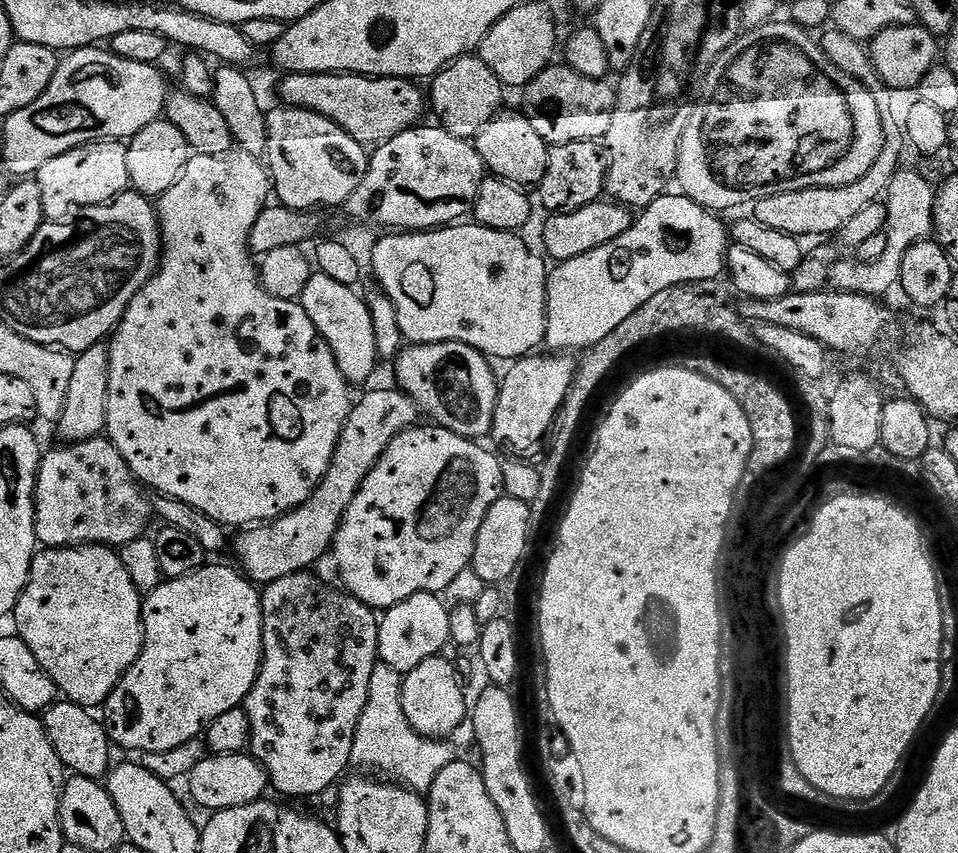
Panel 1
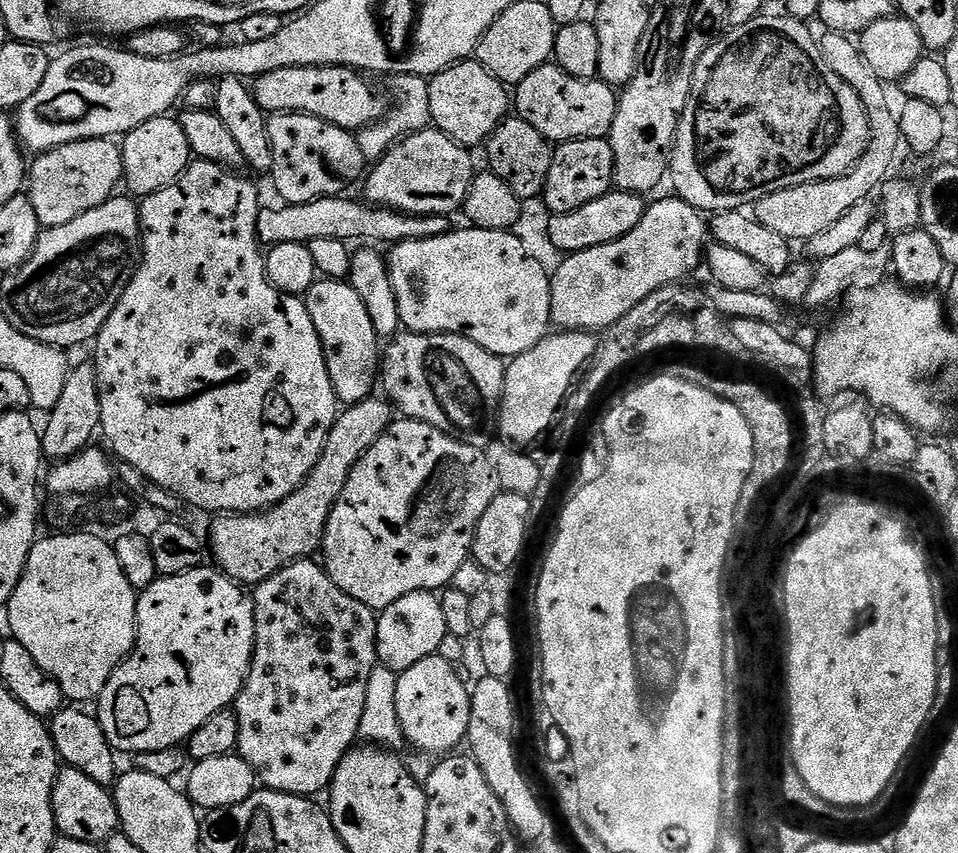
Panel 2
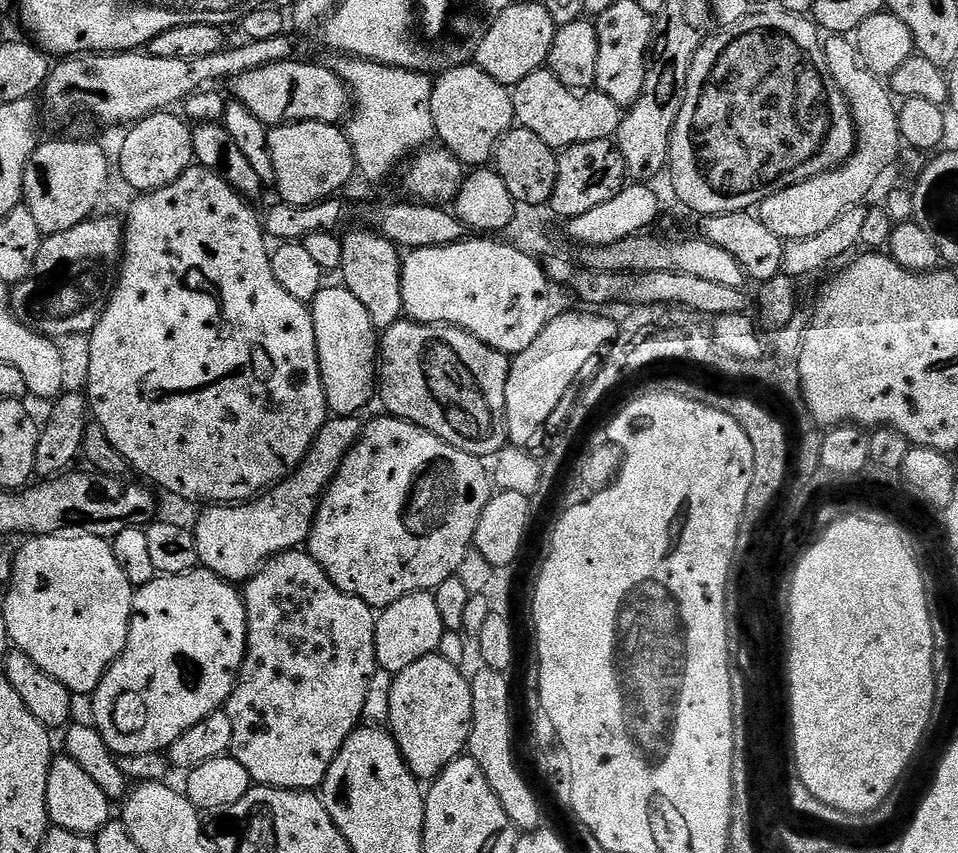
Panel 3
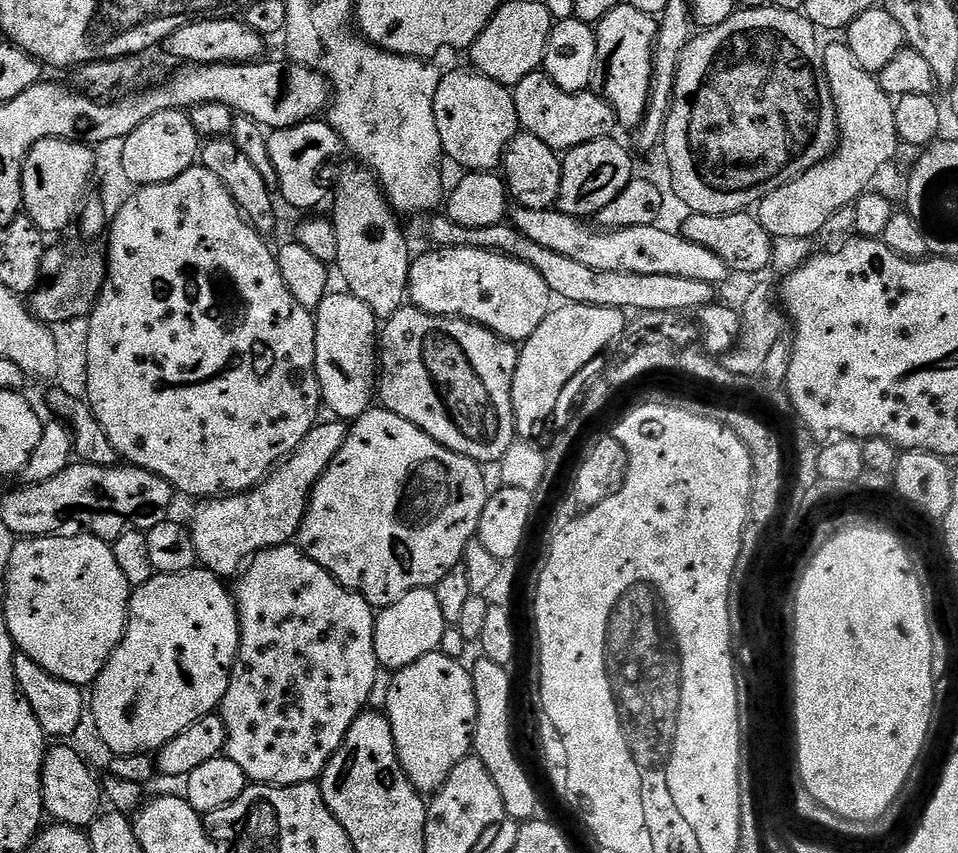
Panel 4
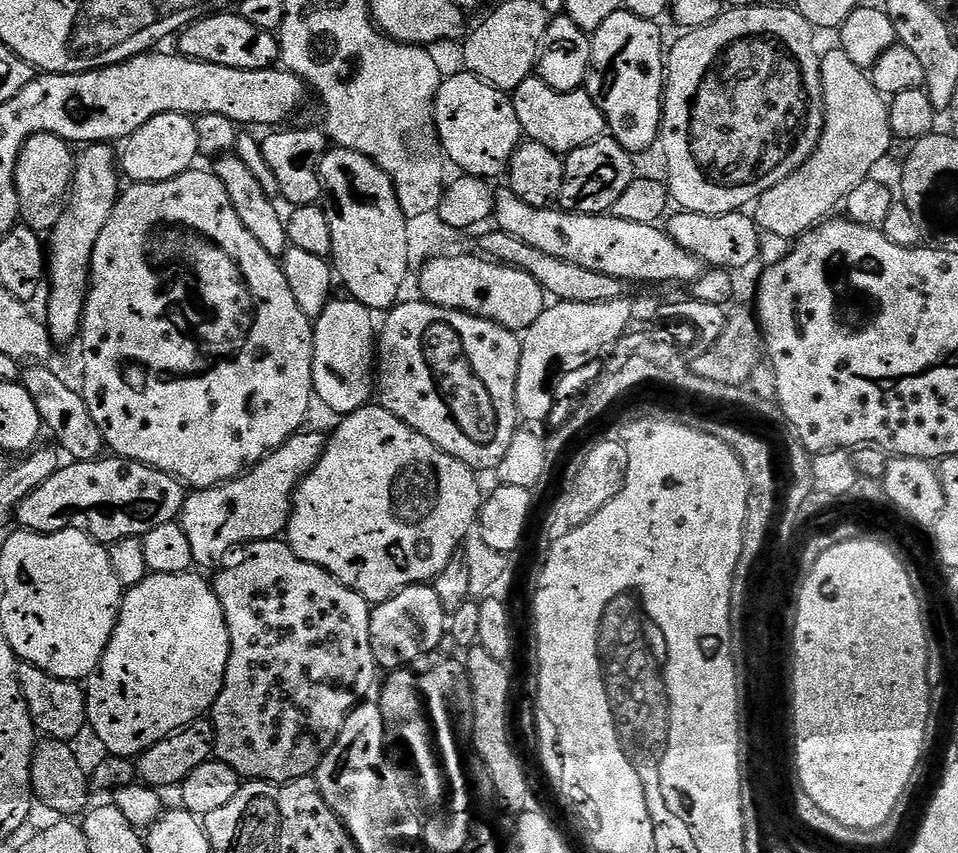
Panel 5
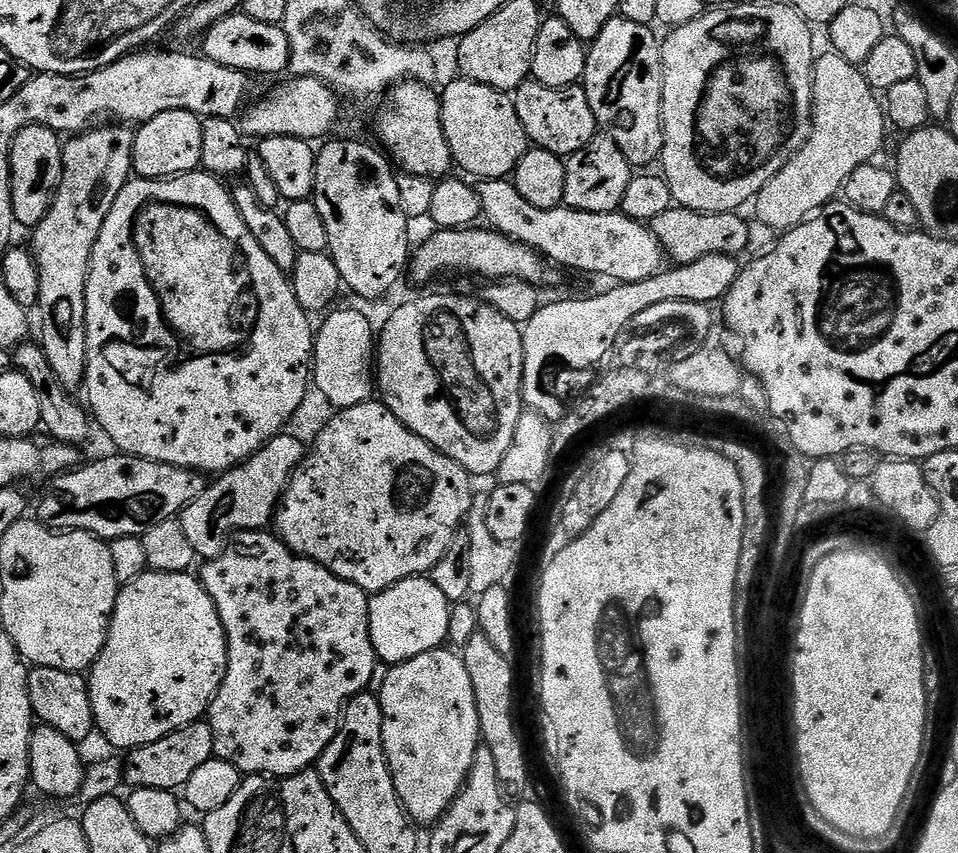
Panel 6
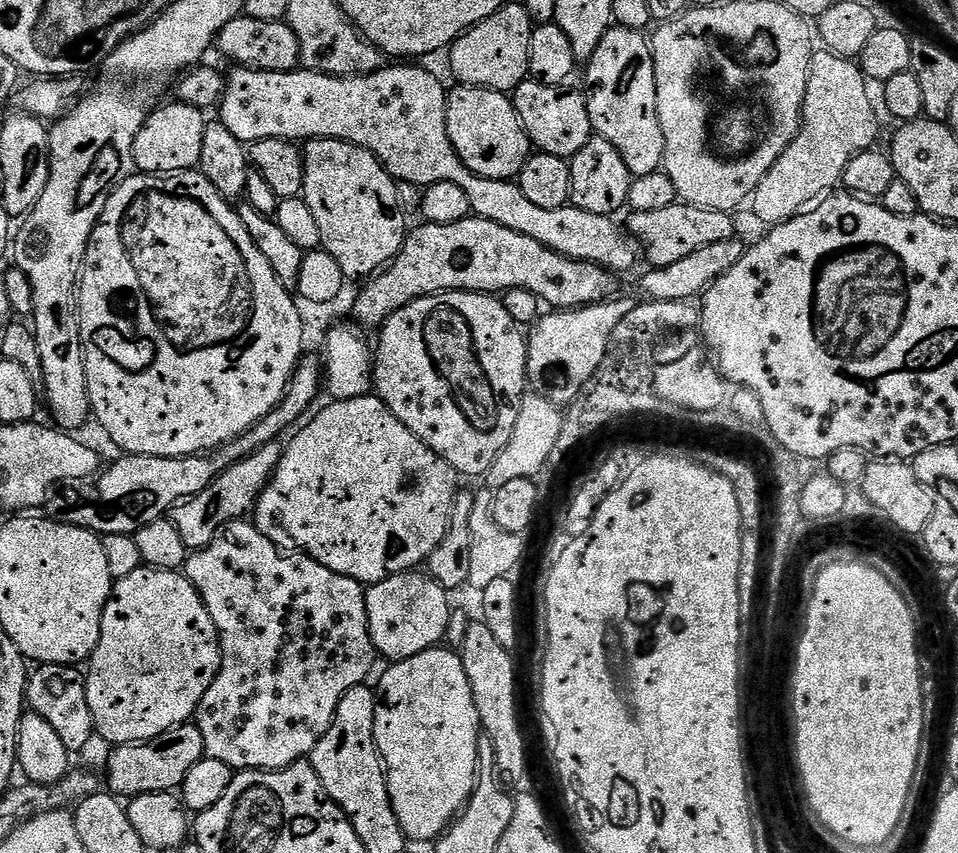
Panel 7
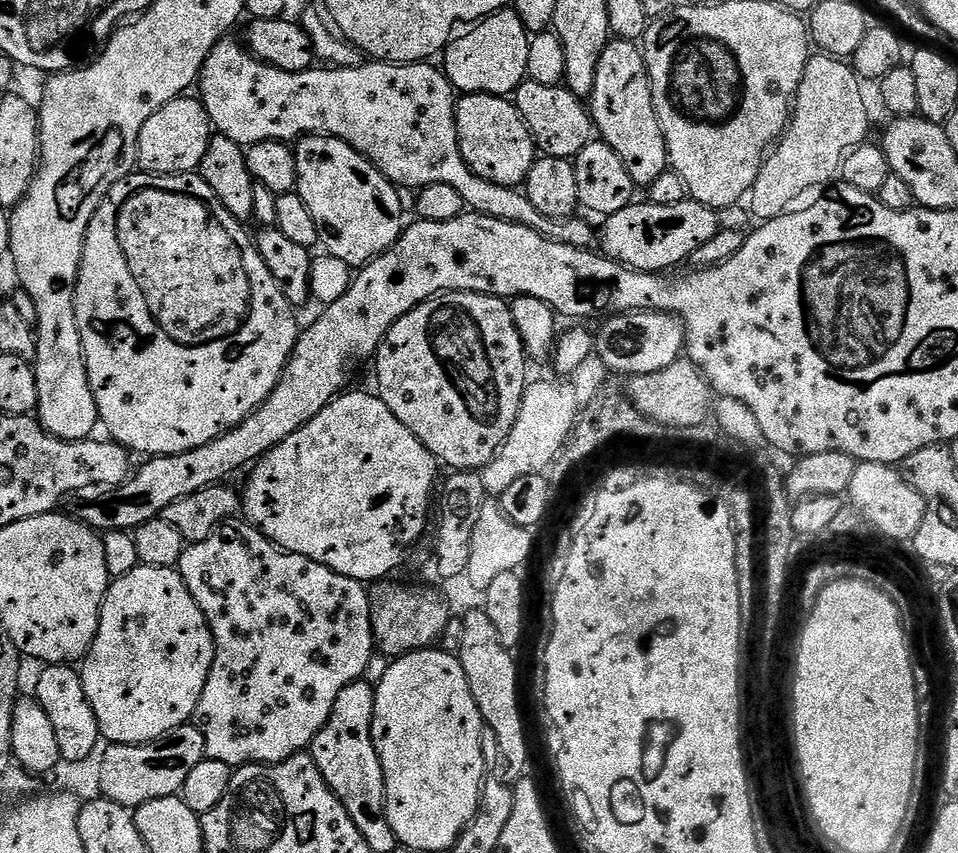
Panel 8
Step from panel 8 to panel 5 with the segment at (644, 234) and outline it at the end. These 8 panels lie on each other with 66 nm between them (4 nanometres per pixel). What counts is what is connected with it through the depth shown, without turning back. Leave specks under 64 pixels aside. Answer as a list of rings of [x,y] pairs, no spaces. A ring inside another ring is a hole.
[[[680,210],[675,214],[676,217],[673,215],[667,221],[668,235],[674,238],[674,242],[678,242],[678,246],[703,260],[705,265],[737,270],[736,268],[744,268],[752,263],[755,265],[759,261],[761,230],[747,211],[711,216]]]

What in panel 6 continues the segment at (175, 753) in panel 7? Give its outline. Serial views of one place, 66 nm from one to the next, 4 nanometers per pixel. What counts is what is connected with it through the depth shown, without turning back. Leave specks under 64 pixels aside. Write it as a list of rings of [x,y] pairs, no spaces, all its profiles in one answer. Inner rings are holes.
[[[197,722],[166,734],[166,738],[158,738],[158,742],[150,742],[141,748],[131,749],[124,760],[124,778],[132,788],[176,792],[183,789],[186,782],[190,782],[190,774],[194,774],[194,770],[198,770],[198,766],[202,766],[202,762],[213,759],[213,756],[214,734],[207,722]]]

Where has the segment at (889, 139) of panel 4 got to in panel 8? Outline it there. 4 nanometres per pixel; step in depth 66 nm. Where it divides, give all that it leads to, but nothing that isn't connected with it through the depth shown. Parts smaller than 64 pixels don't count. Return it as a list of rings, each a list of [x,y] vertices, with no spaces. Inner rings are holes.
[[[827,54],[809,59],[794,97],[788,127],[765,155],[750,193],[750,212],[757,221],[783,215],[803,192],[835,179],[849,152],[869,139],[868,104],[860,87],[862,81],[851,63]]]

